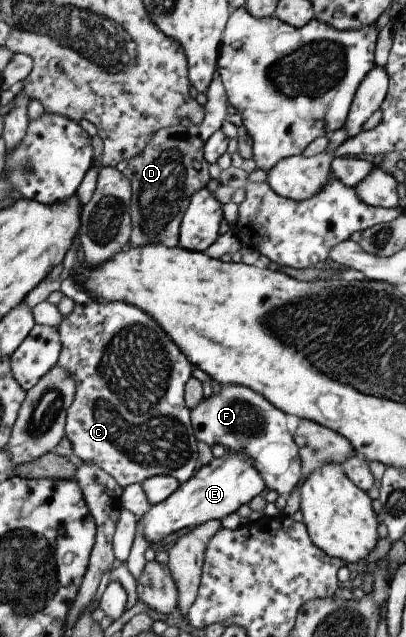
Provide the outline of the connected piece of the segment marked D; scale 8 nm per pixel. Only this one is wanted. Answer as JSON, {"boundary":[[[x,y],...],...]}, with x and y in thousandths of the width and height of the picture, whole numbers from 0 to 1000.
{"boundary":[[[532,111],[502,148],[507,160],[498,170],[505,177],[490,196],[453,199],[441,195],[421,201],[387,203],[387,209],[367,215],[347,240],[298,251],[281,262],[320,287],[320,388],[352,388],[372,381],[397,381],[406,388],[436,386],[438,356],[466,309],[485,297],[500,297],[517,281],[510,272],[512,256],[500,246],[500,229],[512,215],[542,203],[559,179],[552,137]]]}

